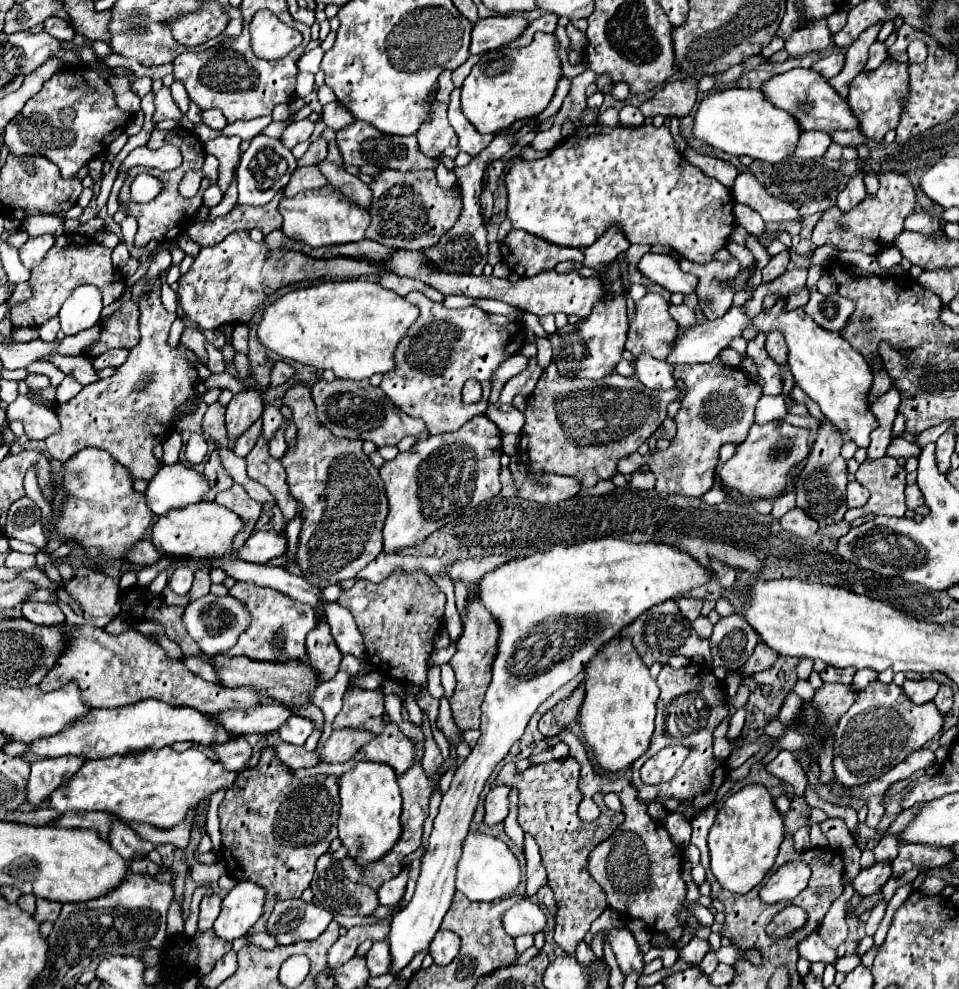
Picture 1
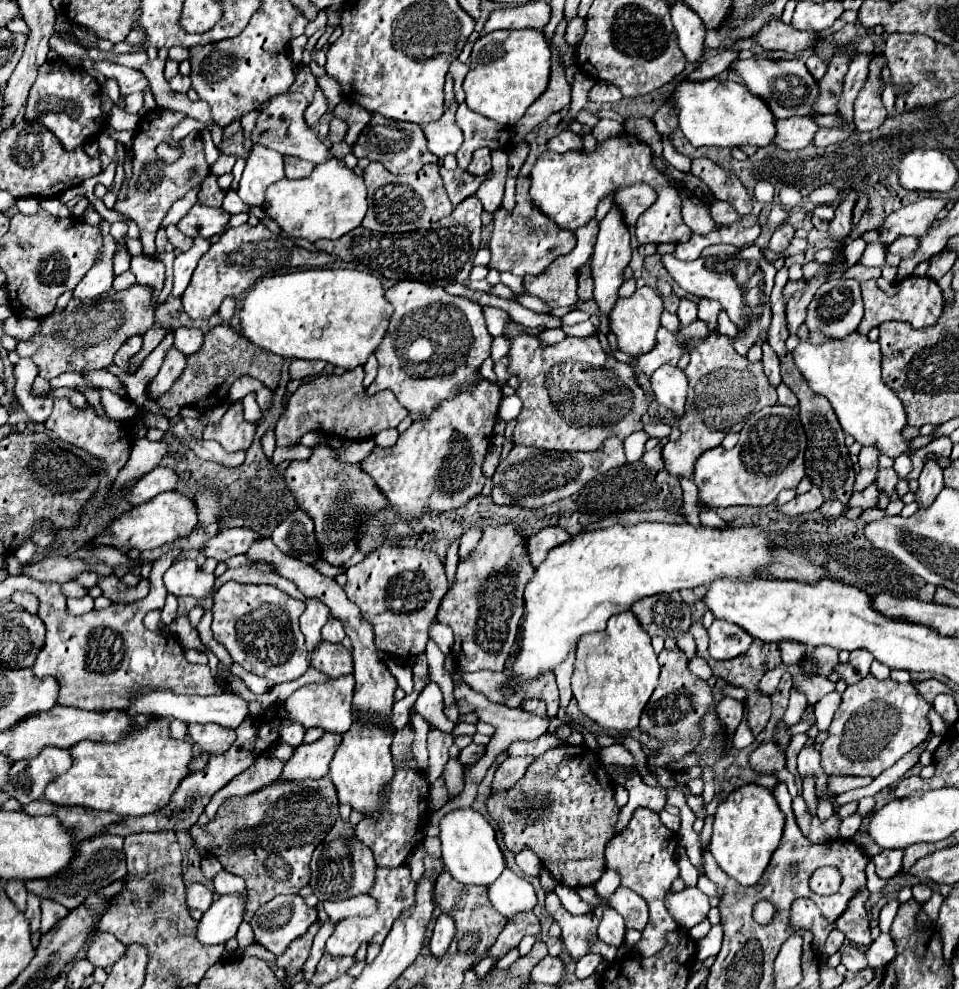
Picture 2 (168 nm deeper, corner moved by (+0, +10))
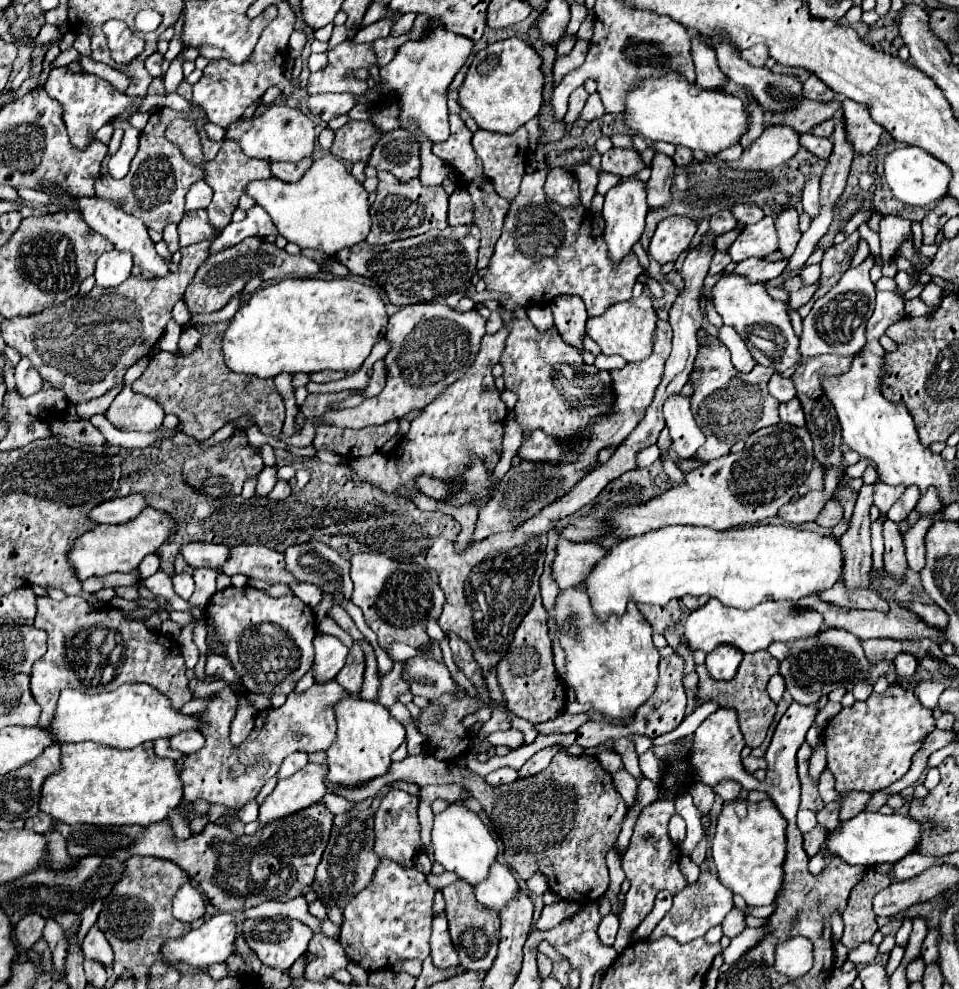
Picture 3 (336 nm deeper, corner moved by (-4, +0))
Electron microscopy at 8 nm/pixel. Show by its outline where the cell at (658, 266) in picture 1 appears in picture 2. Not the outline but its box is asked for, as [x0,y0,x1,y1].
[662,246,776,356]

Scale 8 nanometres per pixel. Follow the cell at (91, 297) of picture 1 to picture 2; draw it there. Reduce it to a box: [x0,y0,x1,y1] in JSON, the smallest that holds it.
[74,232,118,300]

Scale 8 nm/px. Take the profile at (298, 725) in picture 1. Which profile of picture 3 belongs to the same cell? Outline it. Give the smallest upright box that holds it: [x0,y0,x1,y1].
[278,752,308,778]

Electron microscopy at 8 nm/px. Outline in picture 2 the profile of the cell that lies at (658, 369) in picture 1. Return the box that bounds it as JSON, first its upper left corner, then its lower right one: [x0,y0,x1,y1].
[650,366,688,418]

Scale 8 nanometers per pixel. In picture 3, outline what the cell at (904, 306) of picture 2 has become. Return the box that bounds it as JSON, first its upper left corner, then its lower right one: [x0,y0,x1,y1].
[920,282,942,310]

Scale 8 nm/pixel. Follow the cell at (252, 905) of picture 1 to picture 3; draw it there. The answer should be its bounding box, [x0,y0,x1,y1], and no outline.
[162,914,236,966]

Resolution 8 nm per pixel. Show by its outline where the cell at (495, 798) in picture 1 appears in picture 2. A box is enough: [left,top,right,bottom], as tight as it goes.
[492,756,534,792]

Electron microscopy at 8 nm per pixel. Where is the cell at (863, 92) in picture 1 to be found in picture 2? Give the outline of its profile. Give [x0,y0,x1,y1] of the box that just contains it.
[854,56,886,132]

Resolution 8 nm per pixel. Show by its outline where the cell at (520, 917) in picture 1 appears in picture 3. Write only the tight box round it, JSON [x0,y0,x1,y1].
[474,862,520,912]

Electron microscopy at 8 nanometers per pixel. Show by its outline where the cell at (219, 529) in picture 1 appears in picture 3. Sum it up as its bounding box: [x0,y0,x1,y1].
[68,508,172,580]

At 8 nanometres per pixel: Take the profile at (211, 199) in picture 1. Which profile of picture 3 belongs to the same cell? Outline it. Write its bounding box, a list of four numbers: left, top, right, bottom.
[246,156,370,256]

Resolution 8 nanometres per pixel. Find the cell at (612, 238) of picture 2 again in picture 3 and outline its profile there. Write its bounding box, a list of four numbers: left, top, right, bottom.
[602,178,648,262]

